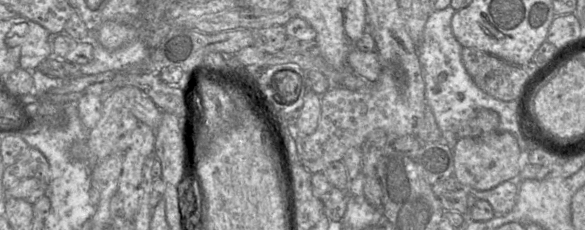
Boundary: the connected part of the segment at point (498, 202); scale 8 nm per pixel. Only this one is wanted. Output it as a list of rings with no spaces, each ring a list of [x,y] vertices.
[[[508,180],[489,190],[476,190],[470,186],[461,186],[469,195],[476,199],[487,201],[495,214],[506,214],[512,210],[516,203],[519,182]]]

